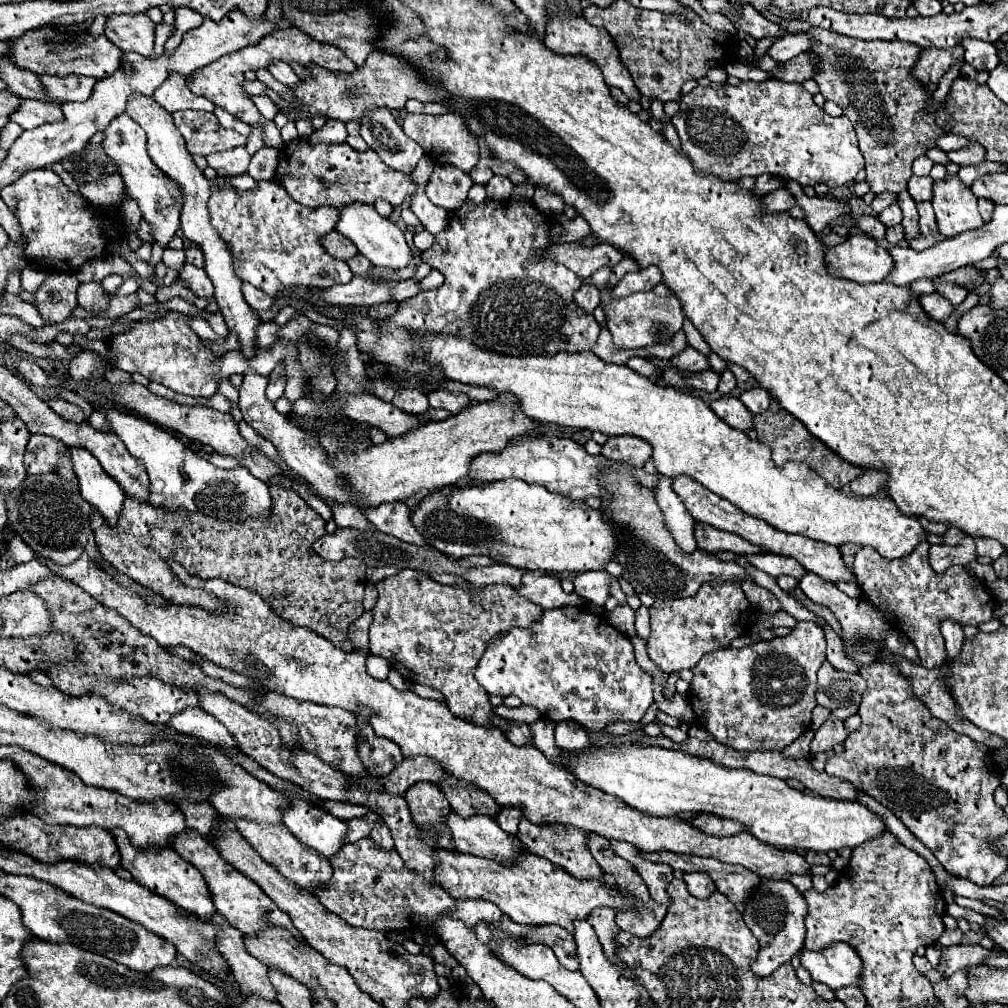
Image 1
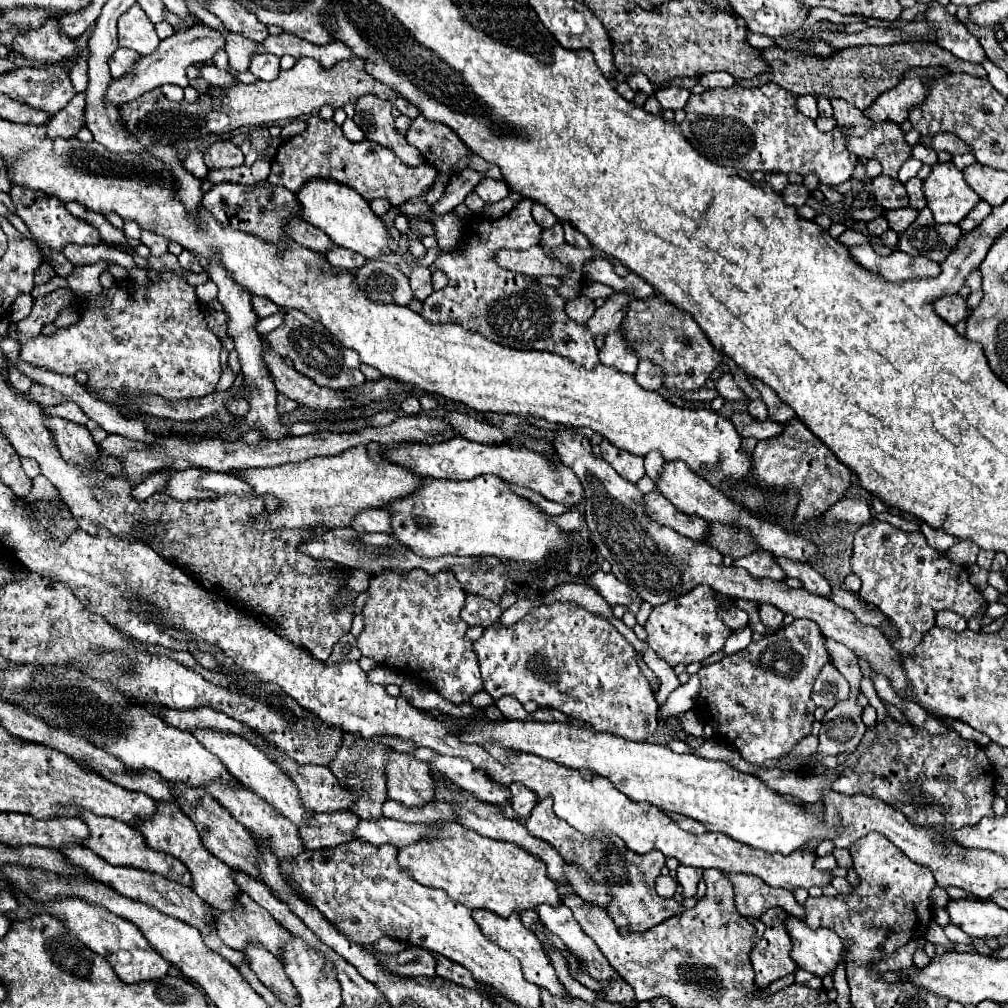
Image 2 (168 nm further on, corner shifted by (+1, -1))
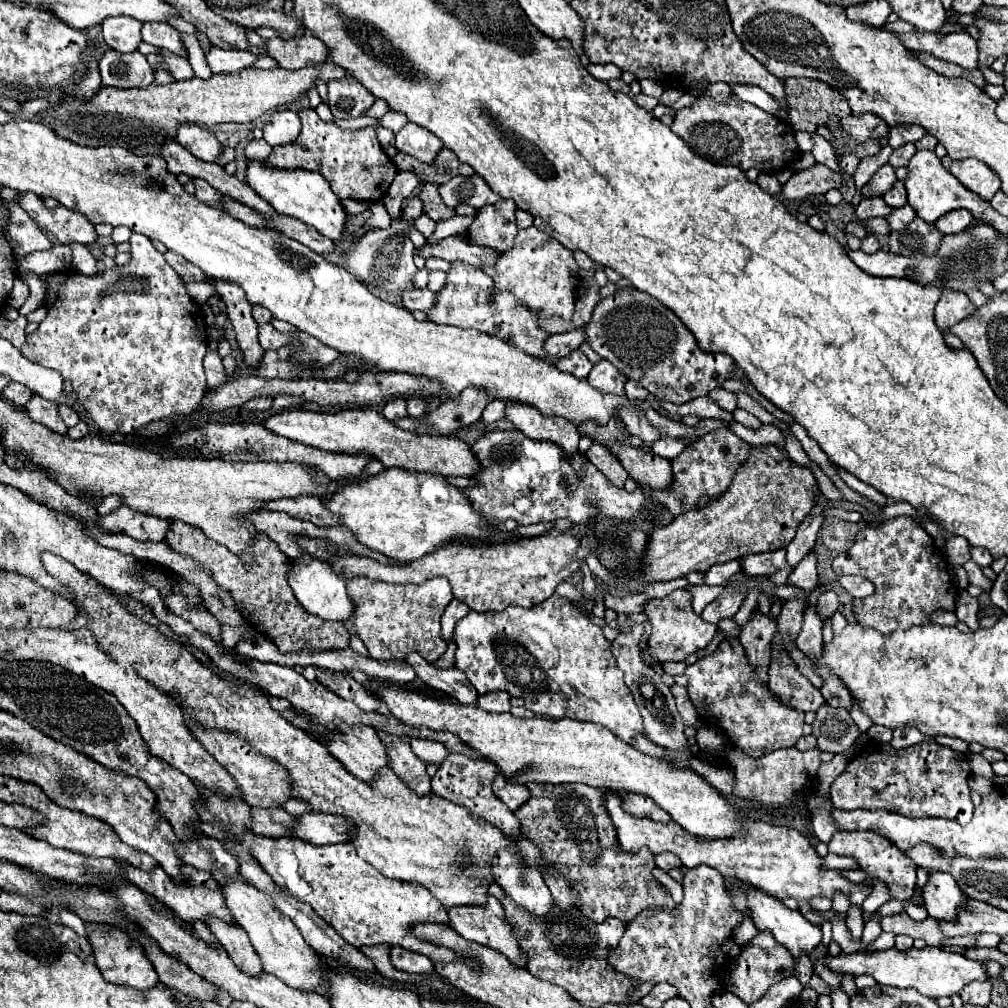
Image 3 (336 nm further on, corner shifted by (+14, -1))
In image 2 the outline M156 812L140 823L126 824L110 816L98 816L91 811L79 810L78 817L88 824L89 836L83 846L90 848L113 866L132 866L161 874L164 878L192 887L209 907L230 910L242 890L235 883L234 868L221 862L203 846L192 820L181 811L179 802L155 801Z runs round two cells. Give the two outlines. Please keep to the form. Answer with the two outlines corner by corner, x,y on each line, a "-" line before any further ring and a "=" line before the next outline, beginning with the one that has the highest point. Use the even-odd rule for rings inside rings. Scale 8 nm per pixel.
155,801
155,804
156,812
153,816
140,821
140,823
130,824
130,826
143,836
149,848
175,856
189,869
193,892
195,892
195,895
200,896
201,900
204,900
206,904
209,904
209,907
224,911
233,908
238,893
242,892
239,885
235,883
234,868
221,862
203,846
195,824
181,811
179,802
=
79,810
78,817
89,827
89,836
88,839
84,839
83,846
90,848
92,852
107,860
109,864
148,870
155,874
161,874
164,878
174,880
184,886
192,887
189,869
181,861
177,860
175,856
149,848
143,836
129,824
121,823
120,820
110,818
110,816
98,816
91,811
84,810

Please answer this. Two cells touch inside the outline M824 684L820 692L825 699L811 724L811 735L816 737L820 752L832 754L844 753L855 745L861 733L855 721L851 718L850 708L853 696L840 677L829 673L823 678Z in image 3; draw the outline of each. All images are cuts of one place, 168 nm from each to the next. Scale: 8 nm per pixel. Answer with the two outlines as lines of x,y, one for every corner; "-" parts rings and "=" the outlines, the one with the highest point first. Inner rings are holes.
829,673
828,677
823,678
823,682
820,692
825,703
828,703
829,707
842,707
845,711
849,711
853,704
853,696
844,682
840,681
840,677
=
825,703
815,714
811,735
816,737
817,748
821,753
832,752
836,755
855,745
861,731
849,711
842,707
829,707
829,704

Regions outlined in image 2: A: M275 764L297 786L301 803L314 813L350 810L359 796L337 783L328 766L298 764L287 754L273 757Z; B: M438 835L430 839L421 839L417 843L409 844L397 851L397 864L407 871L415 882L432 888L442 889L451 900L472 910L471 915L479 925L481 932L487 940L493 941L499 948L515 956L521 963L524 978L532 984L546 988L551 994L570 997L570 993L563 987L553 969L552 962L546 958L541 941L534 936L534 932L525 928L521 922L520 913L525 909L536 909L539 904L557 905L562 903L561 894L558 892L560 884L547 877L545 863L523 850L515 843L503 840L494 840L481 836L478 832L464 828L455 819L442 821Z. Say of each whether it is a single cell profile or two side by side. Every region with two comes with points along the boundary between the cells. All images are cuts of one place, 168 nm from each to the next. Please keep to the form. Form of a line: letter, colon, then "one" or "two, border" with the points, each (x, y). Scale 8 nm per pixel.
A: one
B: two, border (472, 911), (475, 908), (481, 908), (504, 917), (514, 910), (519, 913)

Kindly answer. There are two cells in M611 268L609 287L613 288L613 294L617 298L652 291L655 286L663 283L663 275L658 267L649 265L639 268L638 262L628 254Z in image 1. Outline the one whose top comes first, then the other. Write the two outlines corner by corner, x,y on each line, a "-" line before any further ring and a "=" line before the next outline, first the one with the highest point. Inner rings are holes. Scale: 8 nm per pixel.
625,254
625,257
623,257
623,259
620,260
618,264
611,268
612,275
610,275
609,287
614,288
614,286
616,286
618,281
620,281
620,279
622,279
626,273
637,271
639,266
638,262
636,262
631,255
=
654,265
638,268
637,271
626,273
614,286
613,294
617,298
628,297
637,292
652,291
655,286
663,283
663,275
660,269

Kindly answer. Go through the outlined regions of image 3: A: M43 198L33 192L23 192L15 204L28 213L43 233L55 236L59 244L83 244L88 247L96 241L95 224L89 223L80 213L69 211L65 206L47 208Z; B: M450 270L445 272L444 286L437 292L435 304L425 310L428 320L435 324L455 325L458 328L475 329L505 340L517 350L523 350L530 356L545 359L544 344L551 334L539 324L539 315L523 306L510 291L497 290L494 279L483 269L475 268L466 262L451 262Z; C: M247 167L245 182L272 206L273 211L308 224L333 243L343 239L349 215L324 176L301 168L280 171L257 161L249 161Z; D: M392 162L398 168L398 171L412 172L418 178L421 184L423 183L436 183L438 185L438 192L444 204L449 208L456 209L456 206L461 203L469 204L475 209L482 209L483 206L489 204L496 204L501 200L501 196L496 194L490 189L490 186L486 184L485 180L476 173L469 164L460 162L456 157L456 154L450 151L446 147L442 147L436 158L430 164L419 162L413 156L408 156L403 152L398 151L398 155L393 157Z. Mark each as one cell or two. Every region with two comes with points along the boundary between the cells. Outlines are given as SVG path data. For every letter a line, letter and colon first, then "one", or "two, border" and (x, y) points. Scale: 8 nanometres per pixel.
A: one
B: one
C: one
D: two, border (474, 173), (467, 176), (458, 174), (438, 185)

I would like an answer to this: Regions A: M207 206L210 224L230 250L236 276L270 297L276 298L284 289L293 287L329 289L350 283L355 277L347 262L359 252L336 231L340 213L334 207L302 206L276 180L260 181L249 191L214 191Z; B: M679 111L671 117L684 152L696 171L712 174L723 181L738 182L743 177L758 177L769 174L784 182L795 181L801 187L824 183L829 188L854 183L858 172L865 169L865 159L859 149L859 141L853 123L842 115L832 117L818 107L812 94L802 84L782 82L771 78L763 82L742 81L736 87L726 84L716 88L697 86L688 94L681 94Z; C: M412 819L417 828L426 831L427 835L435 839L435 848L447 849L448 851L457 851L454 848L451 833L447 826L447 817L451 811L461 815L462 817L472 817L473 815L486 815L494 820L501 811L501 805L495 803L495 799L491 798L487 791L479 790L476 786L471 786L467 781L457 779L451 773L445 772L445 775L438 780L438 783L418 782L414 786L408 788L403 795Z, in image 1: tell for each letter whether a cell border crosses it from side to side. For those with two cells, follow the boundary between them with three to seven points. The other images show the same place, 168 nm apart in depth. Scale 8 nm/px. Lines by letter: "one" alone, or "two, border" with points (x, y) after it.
A: two, border (335, 230), (328, 232), (321, 239), (321, 244), (336, 258), (347, 261)
B: one
C: two, border (436, 784), (444, 797), (451, 810)

